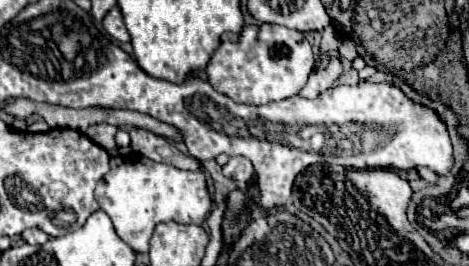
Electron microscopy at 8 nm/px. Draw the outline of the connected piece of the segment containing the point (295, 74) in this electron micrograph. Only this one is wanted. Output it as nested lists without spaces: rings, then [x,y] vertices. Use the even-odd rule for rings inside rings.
[[[260,23],[244,27],[240,35],[222,35],[222,43],[214,51],[206,67],[206,75],[216,91],[222,91],[234,101],[262,105],[300,93],[312,69],[312,47],[300,31],[272,23]]]

